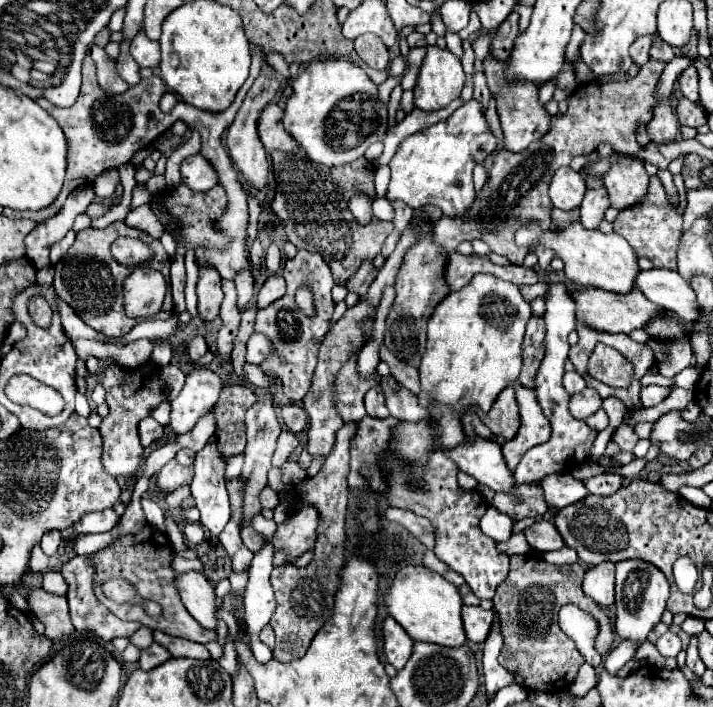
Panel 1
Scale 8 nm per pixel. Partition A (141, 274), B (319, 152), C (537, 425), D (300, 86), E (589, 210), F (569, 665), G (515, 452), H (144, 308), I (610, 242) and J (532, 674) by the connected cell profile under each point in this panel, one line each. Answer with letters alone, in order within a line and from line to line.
A H
B D
C G
E
F J
I

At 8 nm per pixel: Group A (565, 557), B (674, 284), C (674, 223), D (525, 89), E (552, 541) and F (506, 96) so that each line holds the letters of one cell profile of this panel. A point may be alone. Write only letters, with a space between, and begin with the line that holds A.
A
B
C
D F
E

